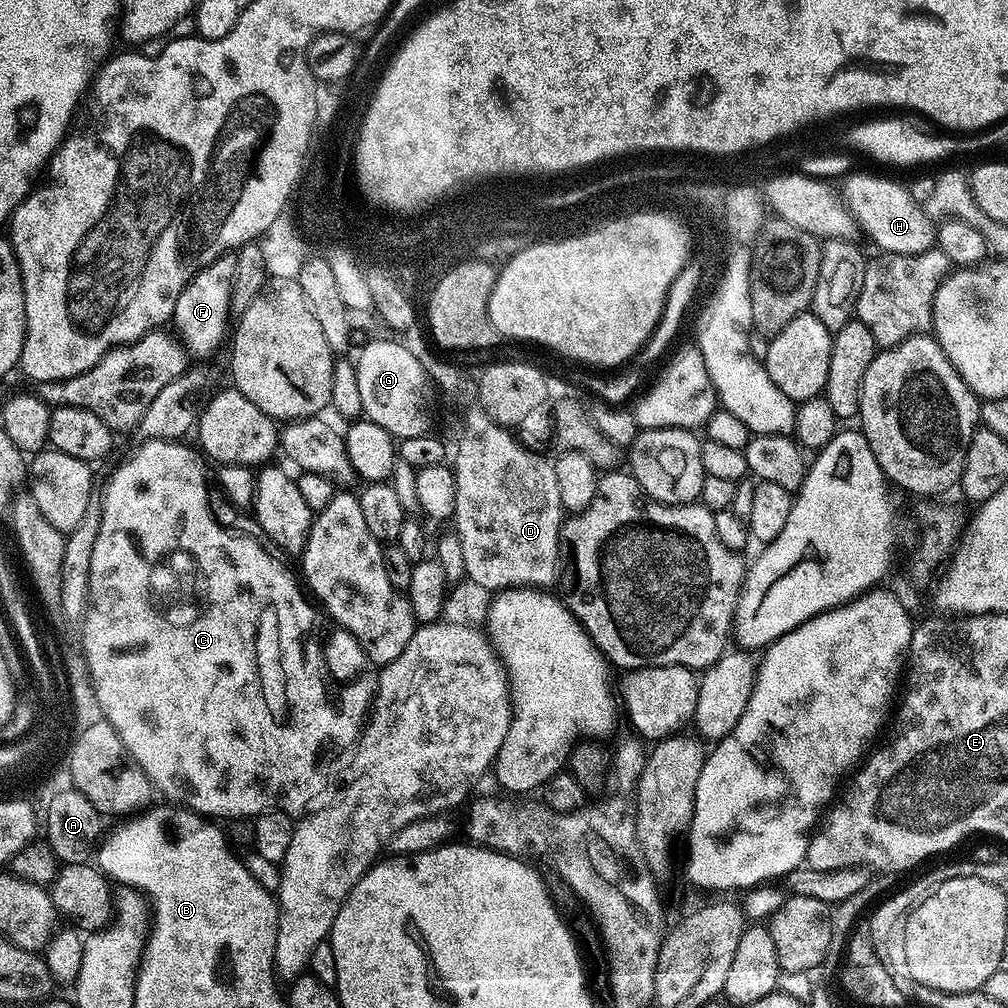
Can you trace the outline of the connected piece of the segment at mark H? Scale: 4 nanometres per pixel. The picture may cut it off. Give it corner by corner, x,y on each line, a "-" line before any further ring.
868,172
845,175
842,203
851,213
857,229
865,232
880,252
918,254
927,252
936,242
933,217
927,216
923,207
913,198
911,191
884,176
871,176

